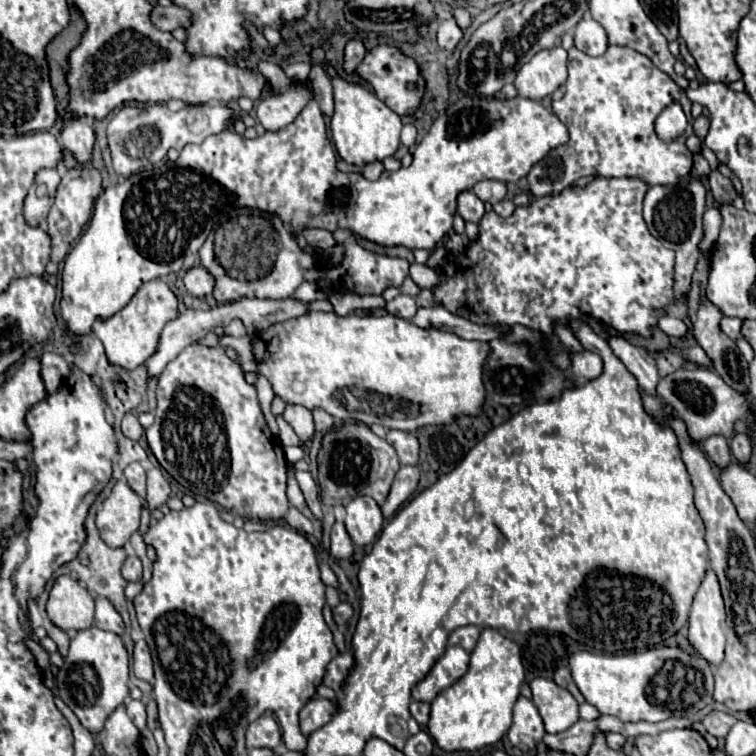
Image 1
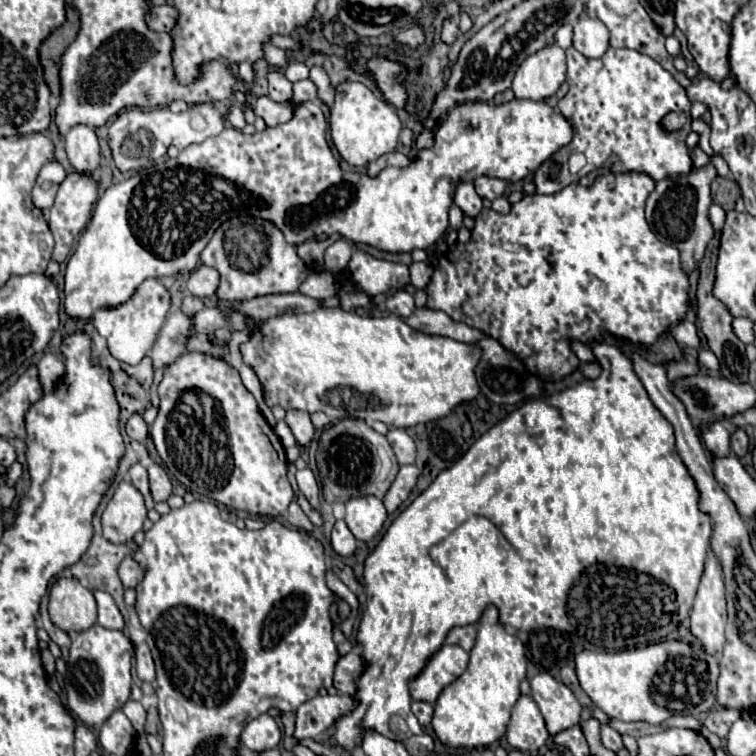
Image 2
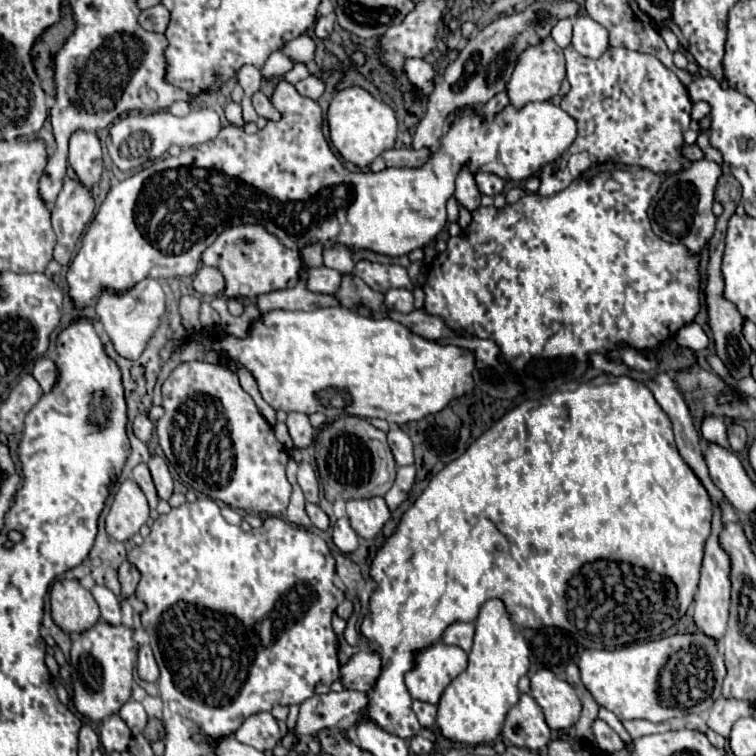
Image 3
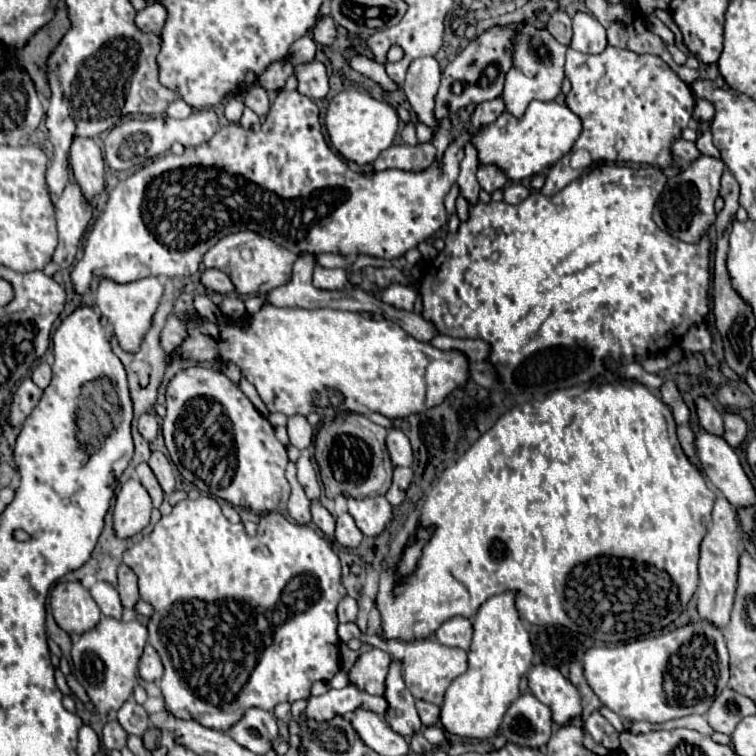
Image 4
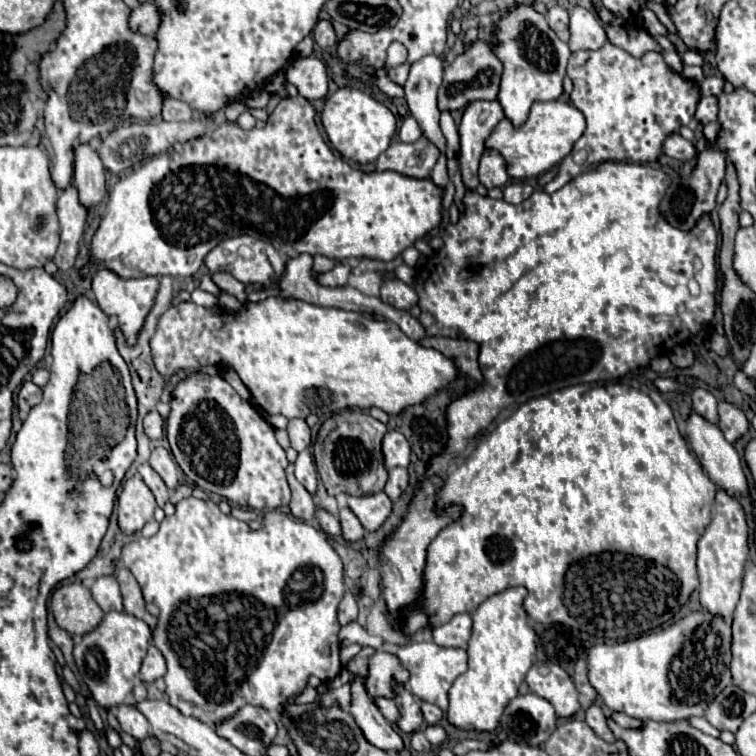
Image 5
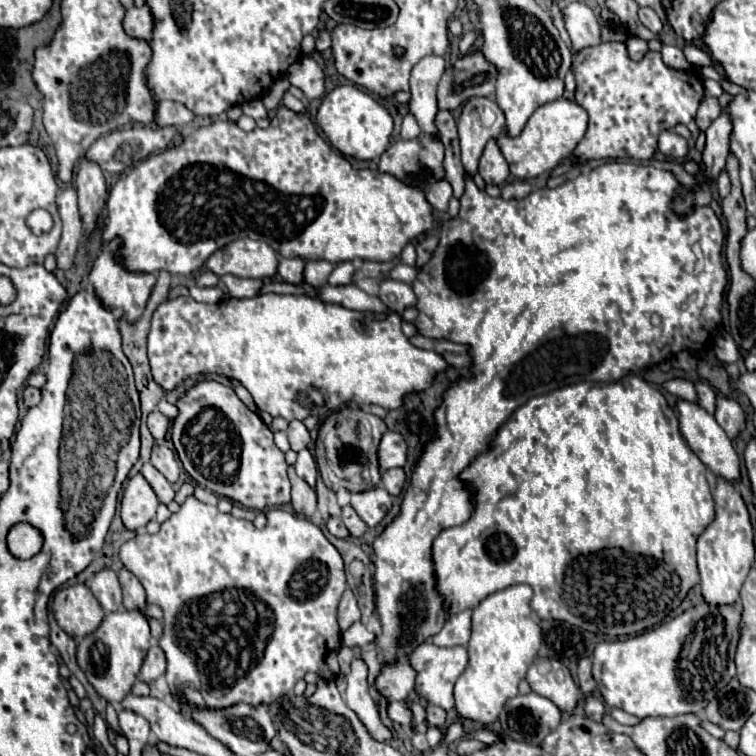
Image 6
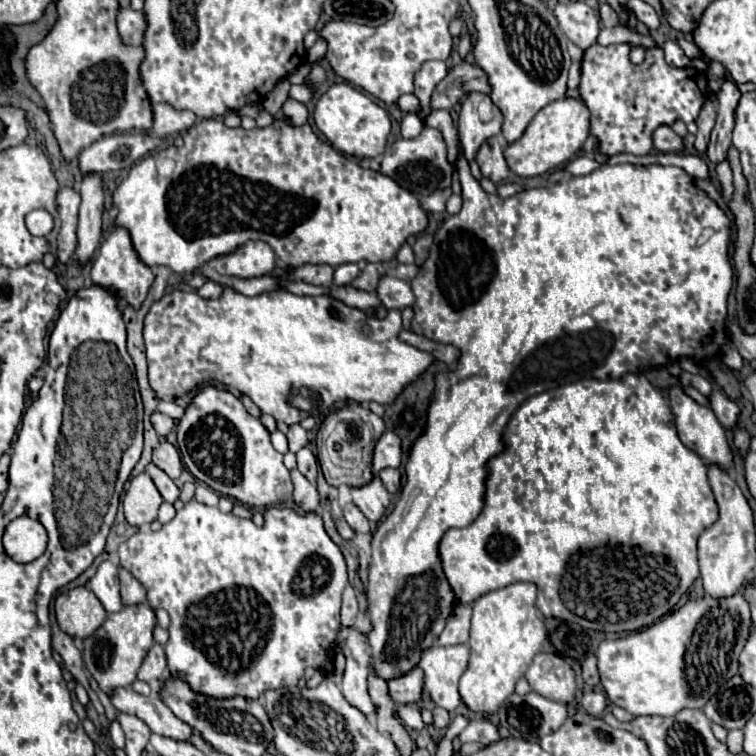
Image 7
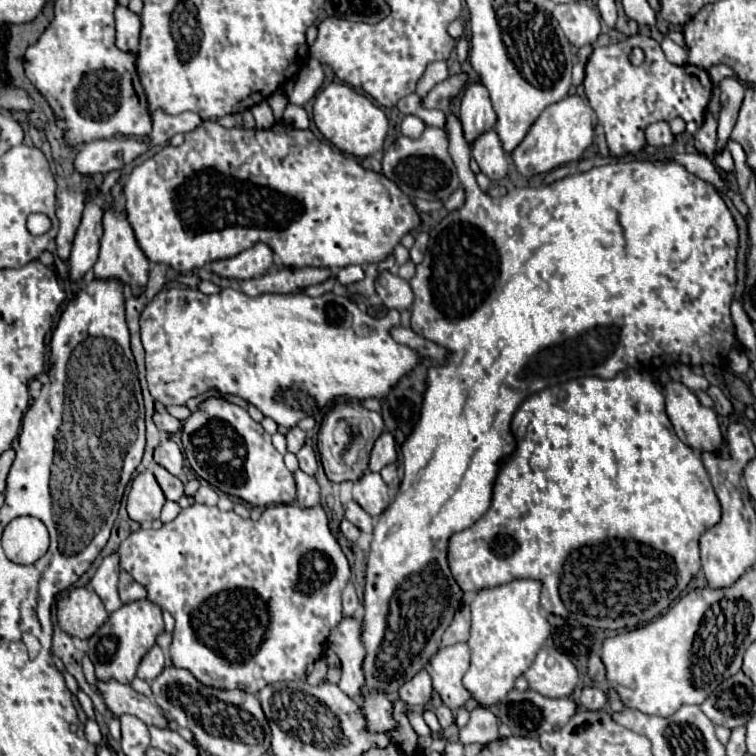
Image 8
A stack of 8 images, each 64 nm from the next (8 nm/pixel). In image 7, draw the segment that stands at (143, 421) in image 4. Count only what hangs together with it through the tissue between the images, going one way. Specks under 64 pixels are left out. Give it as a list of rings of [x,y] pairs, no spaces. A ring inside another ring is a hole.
[[[154,412],[150,420],[152,420],[154,430],[156,430],[160,436],[168,436],[168,434],[176,428],[176,422],[174,422],[170,416],[162,414],[162,412]]]

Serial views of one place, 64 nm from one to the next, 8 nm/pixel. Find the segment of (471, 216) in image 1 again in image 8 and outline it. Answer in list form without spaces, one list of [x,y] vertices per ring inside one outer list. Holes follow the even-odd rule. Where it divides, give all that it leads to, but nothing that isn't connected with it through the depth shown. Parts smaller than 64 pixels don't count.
[[[470,82],[462,96],[460,120],[464,126],[466,140],[472,142],[484,130],[490,130],[496,122],[496,114],[490,106],[488,90],[482,82]]]

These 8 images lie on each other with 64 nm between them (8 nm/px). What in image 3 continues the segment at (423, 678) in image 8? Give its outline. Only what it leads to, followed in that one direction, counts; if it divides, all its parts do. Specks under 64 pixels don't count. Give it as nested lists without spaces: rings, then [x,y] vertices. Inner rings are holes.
[[[366,650],[352,656],[352,660],[340,668],[342,684],[348,690],[370,692],[382,672],[382,658],[378,650]]]

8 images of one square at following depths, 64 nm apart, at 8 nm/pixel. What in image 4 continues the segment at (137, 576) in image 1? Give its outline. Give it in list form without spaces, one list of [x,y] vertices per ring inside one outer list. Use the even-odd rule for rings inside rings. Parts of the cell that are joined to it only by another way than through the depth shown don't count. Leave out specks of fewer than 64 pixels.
[[[124,564],[118,568],[118,592],[120,592],[120,598],[122,598],[122,606],[134,610],[136,602],[140,600],[136,574]]]

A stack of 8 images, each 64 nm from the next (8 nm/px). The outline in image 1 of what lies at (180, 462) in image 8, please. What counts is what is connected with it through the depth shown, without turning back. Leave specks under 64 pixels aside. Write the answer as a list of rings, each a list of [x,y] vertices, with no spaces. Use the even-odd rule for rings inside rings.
[[[150,468],[148,470],[148,504],[150,510],[160,508],[160,504],[164,504],[170,496],[170,484],[168,480],[162,476],[162,472],[158,468]]]

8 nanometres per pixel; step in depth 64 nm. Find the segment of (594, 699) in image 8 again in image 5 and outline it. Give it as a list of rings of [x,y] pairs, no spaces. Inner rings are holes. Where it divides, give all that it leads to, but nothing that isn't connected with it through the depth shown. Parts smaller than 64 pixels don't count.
[[[592,704],[586,710],[586,722],[592,726],[592,730],[596,730],[596,734],[600,734],[602,738],[608,738],[608,742],[614,742],[616,738],[610,734],[608,726],[606,726],[606,716],[602,712],[602,708],[598,704]]]

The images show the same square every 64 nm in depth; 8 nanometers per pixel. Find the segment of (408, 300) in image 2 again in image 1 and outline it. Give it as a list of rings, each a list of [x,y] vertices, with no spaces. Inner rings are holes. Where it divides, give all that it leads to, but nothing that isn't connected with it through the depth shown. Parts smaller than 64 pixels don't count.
[[[398,294],[394,300],[386,302],[386,310],[388,310],[392,316],[400,316],[400,318],[404,318],[404,320],[410,320],[410,318],[416,314],[418,306],[416,306],[416,302],[414,302],[412,296],[408,296],[408,294]]]

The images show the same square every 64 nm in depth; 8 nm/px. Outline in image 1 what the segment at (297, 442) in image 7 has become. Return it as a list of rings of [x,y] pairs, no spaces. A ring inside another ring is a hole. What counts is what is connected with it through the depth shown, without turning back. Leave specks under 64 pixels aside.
[[[286,406],[286,412],[282,418],[292,426],[292,430],[298,434],[302,442],[308,442],[314,436],[314,422],[312,412],[304,410],[304,406]]]

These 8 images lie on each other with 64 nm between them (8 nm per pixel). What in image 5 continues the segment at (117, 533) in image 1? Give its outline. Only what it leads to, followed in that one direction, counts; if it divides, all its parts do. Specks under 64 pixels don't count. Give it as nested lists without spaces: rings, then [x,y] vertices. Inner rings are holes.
[[[136,474],[126,480],[122,494],[118,496],[118,524],[126,534],[136,534],[144,528],[146,522],[154,518],[156,500],[152,490]]]

